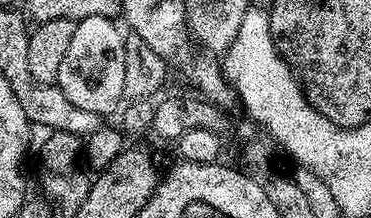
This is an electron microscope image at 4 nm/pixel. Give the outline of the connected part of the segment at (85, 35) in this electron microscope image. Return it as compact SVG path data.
M98 16L97 18L85 18L76 23L73 30L73 43L69 45L69 50L65 50L65 58L61 61L61 70L57 85L64 92L65 98L73 102L74 106L81 110L106 114L115 107L120 107L119 100L124 99L123 87L125 86L125 36L119 33L119 28L115 25L114 19Z

